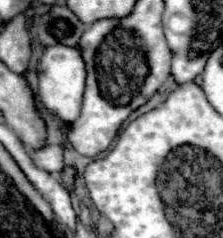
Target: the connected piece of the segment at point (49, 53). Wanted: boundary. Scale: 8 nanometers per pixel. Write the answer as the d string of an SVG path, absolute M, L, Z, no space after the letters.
M56 44L54 48L46 48L36 70L38 70L38 92L36 92L38 108L40 108L40 112L48 112L48 114L60 118L60 122L64 122L64 130L66 130L66 126L70 122L78 120L80 110L82 110L86 70L84 70L84 60L80 56L80 50L68 48L62 44Z

